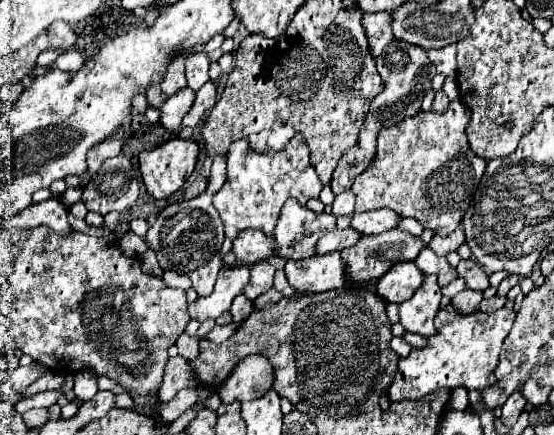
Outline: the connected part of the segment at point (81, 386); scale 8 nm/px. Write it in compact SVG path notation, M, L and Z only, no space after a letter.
M81 371L75 379L75 387L73 387L75 395L81 401L89 401L99 389L97 389L97 381L95 381L95 373L93 371Z

